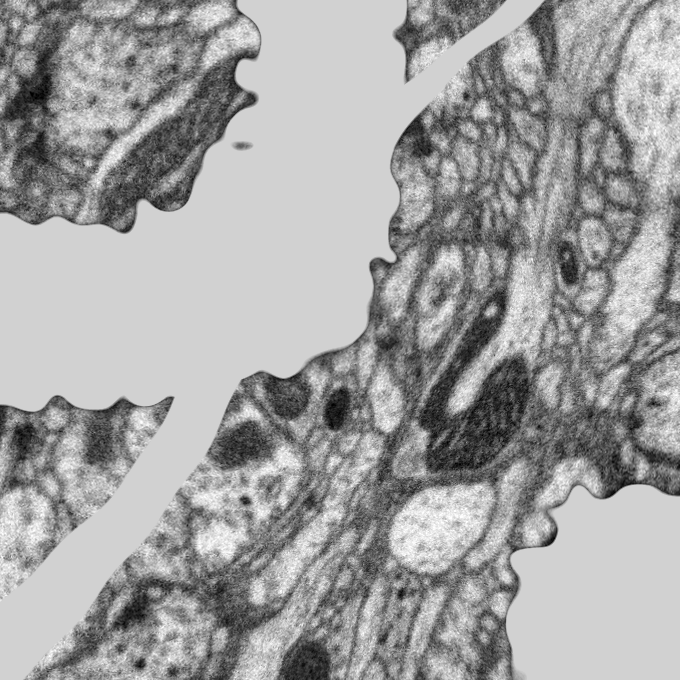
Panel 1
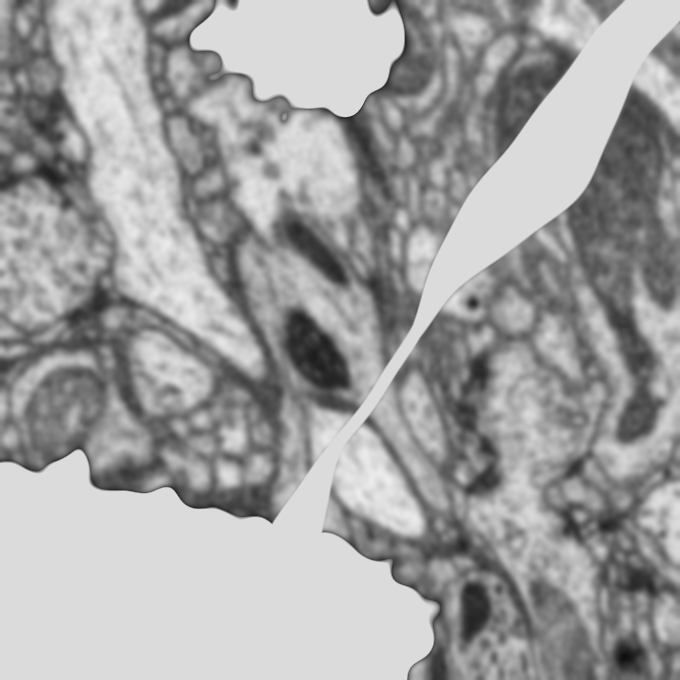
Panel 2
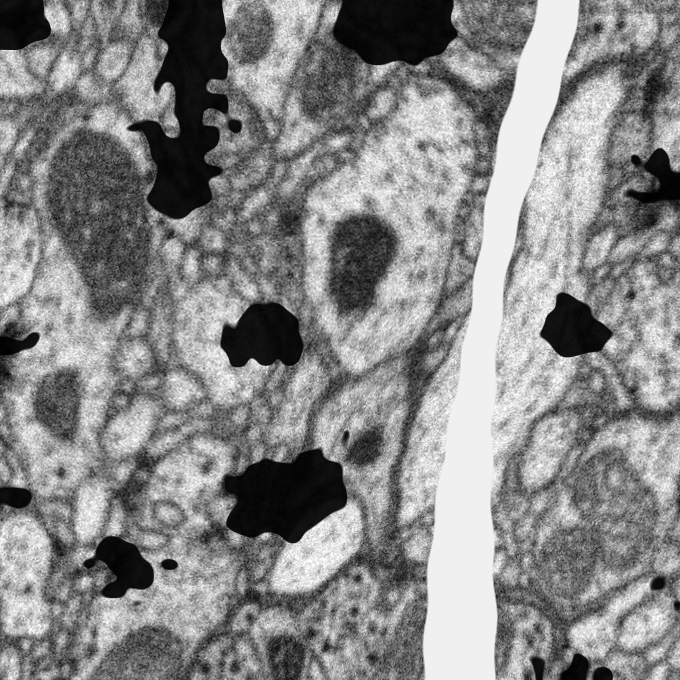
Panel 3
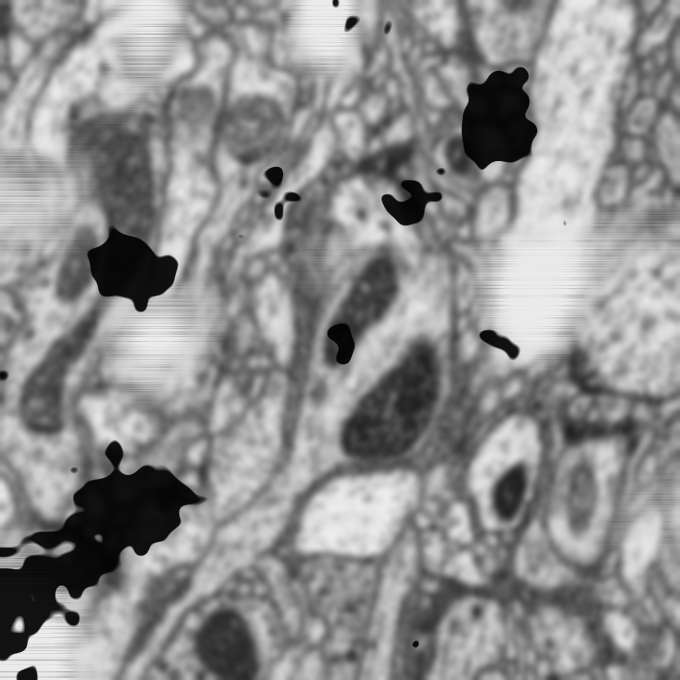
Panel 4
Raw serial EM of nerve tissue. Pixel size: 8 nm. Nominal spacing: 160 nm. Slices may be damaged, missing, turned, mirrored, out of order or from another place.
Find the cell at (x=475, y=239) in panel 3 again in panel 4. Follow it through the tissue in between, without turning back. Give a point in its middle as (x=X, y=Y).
(x=493, y=210)

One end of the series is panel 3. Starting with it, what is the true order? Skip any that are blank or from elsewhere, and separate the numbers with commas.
3, 2, 4, 1

